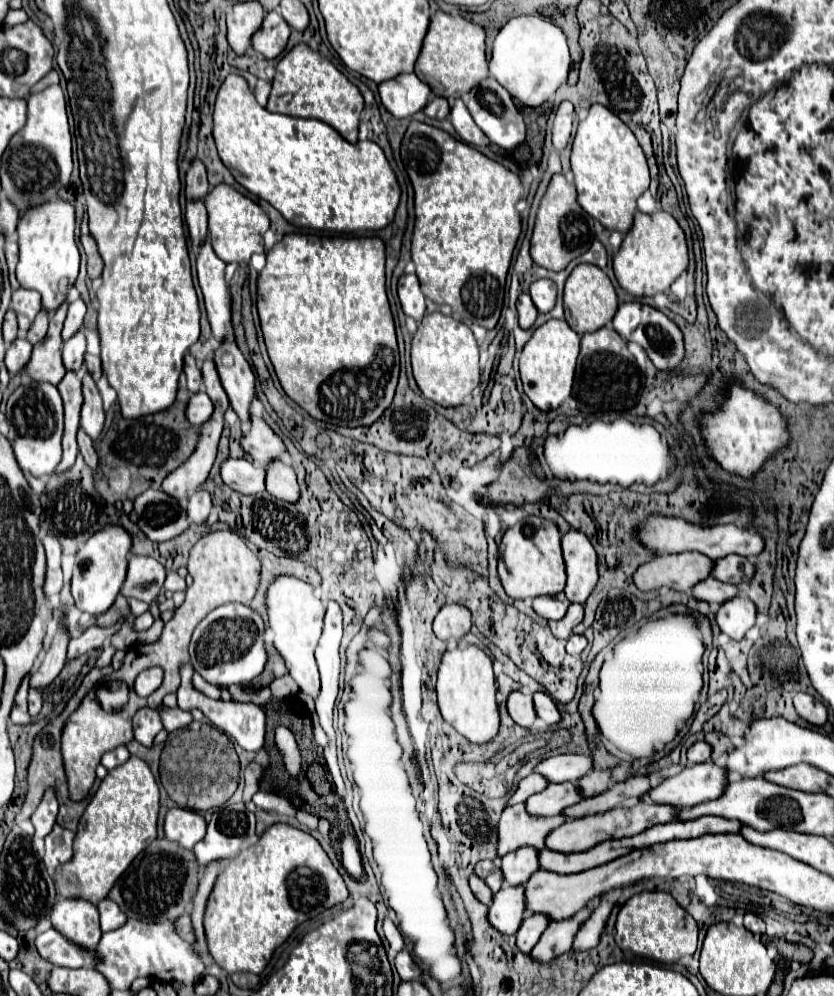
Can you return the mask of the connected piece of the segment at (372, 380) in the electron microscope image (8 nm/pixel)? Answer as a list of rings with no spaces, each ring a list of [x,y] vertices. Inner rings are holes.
[[[285,234],[283,240],[277,242],[267,252],[267,264],[259,272],[259,278],[257,278],[257,312],[259,312],[259,322],[261,322],[265,346],[267,346],[271,362],[275,366],[281,388],[285,390],[285,394],[293,402],[297,402],[315,420],[329,422],[329,424],[335,424],[335,426],[371,426],[383,414],[383,410],[389,408],[393,394],[395,394],[397,376],[399,376],[399,350],[397,350],[393,316],[391,316],[389,300],[387,300],[387,294],[385,294],[385,242],[379,236],[359,238],[359,236]]]

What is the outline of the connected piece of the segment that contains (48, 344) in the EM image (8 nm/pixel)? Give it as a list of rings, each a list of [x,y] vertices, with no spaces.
[[[67,302],[59,308],[59,312],[51,316],[47,336],[33,346],[33,356],[27,364],[27,374],[37,382],[51,382],[57,386],[67,372],[61,360],[61,344],[63,344],[61,328],[65,314],[67,314]]]

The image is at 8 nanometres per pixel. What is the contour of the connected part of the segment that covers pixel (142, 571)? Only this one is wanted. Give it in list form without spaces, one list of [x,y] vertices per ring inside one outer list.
[[[131,556],[127,566],[127,578],[121,586],[121,596],[137,598],[147,604],[155,600],[163,588],[165,568],[149,556]]]

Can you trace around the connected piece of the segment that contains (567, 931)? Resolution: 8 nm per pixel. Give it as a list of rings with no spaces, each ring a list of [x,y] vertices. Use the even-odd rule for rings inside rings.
[[[583,908],[583,912],[577,912],[575,916],[567,918],[567,920],[559,920],[559,922],[551,922],[547,926],[547,930],[543,932],[541,940],[535,944],[535,948],[531,950],[531,958],[537,960],[539,964],[549,964],[553,962],[557,956],[565,954],[571,950],[571,936],[575,936],[575,928],[579,928],[579,924],[587,918],[587,910]]]

